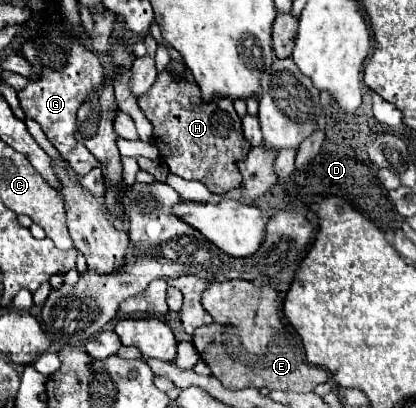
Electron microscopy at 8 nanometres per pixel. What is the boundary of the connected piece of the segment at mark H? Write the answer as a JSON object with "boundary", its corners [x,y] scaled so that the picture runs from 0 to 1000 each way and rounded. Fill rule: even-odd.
{"boundary":[[[397,169],[377,184],[363,218],[334,238],[334,267],[349,277],[349,287],[368,306],[368,350],[377,355],[382,380],[397,395],[397,404],[406,409],[411,424],[421,424],[440,439],[478,444],[507,473],[526,473],[526,478],[536,478],[536,473],[579,453],[579,424],[575,424],[570,400],[575,400],[575,390],[594,385],[603,355],[584,336],[579,292],[565,277],[555,243],[517,238],[507,252],[493,252],[493,248],[483,248],[478,208],[459,194],[454,179],[430,179],[430,174],[401,174]]]}

